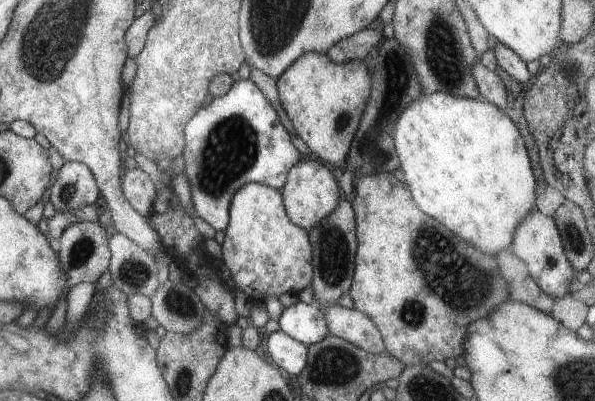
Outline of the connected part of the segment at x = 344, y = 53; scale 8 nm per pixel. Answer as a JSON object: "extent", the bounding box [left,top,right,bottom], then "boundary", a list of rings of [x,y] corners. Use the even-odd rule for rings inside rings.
{"extent":[326,28,380,64],"boundary":[[[364,28],[340,41],[334,42],[326,51],[326,55],[337,64],[345,61],[363,60],[369,49],[380,39],[377,30]]]}

